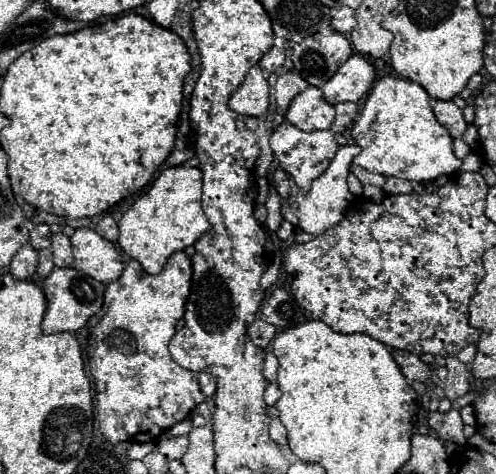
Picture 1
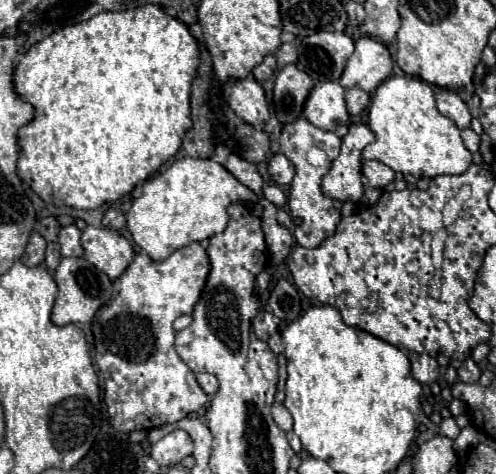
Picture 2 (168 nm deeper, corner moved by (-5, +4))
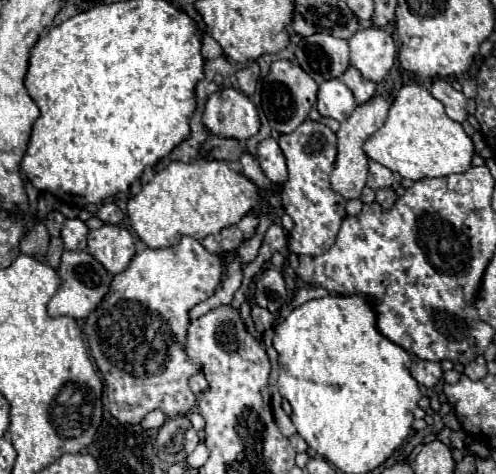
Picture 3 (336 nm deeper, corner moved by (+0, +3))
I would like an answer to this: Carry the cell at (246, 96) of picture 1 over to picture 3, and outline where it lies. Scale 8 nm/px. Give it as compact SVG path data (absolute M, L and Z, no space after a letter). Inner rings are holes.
M221 89L207 99L203 123L213 135L249 139L259 131L259 115L253 101L241 89Z

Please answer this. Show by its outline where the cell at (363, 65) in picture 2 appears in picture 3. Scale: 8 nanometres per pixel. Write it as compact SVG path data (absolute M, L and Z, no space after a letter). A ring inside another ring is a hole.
M367 27L357 31L349 39L349 47L351 47L349 65L355 67L365 79L373 83L381 83L395 63L397 55L395 41L383 29Z

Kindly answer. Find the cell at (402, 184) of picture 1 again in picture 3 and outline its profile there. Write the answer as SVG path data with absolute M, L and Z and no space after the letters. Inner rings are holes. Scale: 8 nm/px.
M385 187L385 189L377 191L377 201L381 203L383 209L389 209L395 203L395 199L397 199L397 195L395 195L395 191L391 187Z

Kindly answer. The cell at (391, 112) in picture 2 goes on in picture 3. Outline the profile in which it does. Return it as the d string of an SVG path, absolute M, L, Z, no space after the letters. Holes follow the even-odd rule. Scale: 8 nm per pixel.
M417 83L403 85L393 93L391 99L393 101L385 125L363 145L363 151L369 159L413 181L423 177L449 177L455 173L465 173L471 167L471 137L459 123L445 115L443 105L425 87Z

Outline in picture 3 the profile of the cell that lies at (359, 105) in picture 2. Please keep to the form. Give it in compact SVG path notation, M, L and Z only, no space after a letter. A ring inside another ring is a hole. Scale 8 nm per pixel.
M349 67L349 69L343 73L341 81L351 89L351 93L353 93L353 97L355 97L357 103L367 103L367 101L373 97L375 87L377 87L375 83L363 79L363 77L359 75L359 71L355 71L353 67Z

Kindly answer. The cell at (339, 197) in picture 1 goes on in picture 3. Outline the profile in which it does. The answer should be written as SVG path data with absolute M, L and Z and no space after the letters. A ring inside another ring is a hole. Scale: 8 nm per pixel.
M375 97L363 105L357 105L357 109L351 113L349 119L341 123L341 129L337 131L337 159L331 173L331 189L339 193L343 199L357 199L365 187L367 181L367 155L363 153L363 143L385 123L389 111L389 99L387 97Z

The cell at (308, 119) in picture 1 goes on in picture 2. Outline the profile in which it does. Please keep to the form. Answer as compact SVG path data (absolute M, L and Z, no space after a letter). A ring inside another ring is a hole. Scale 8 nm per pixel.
M322 82L316 84L306 100L304 114L314 126L322 130L336 130L342 124L350 122L350 114L346 110L344 88L338 82Z

